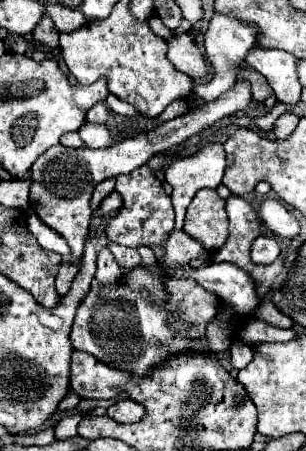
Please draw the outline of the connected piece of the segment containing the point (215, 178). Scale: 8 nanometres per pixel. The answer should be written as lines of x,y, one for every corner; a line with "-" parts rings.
197,151
195,155
177,159
165,171
165,181
173,187
171,199
175,207
175,229
183,229
185,211
203,187
217,189
223,179
225,159
213,159
211,151

